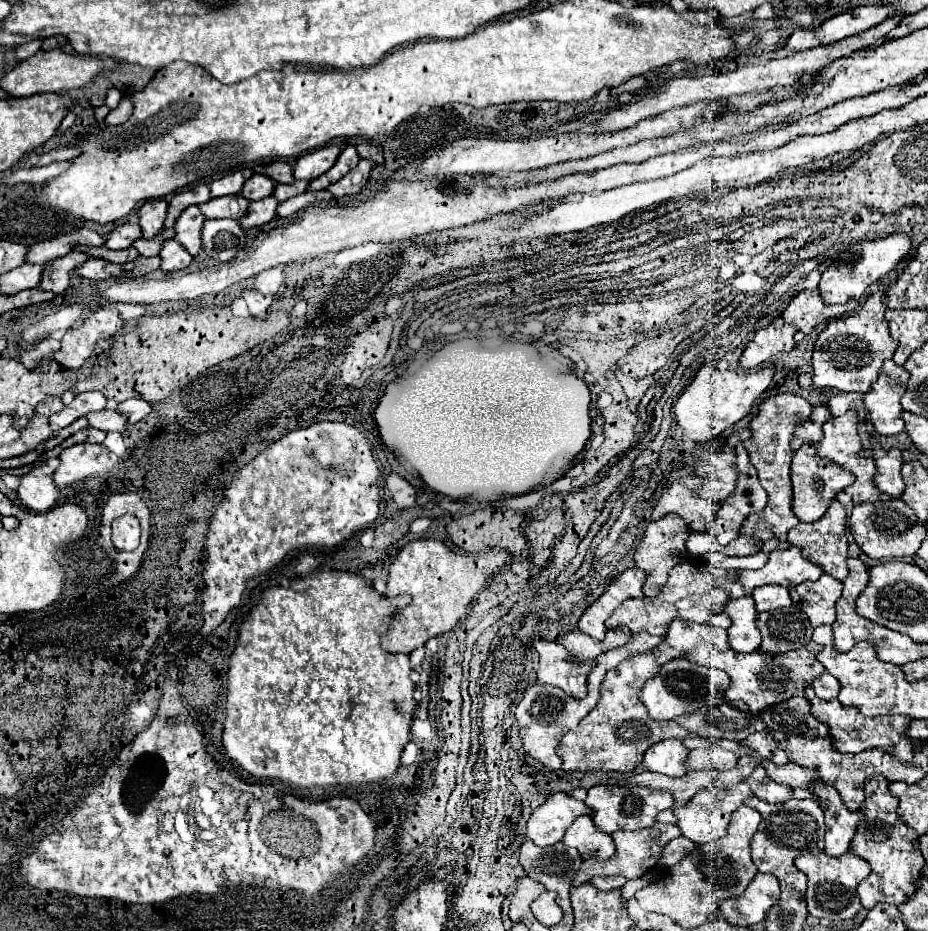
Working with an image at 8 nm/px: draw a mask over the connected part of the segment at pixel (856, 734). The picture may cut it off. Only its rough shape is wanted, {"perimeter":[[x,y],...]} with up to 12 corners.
{"perimeter":[[806,685],[810,713],[830,727],[834,749],[884,747],[912,761],[910,717],[864,717],[858,709],[818,699]]}

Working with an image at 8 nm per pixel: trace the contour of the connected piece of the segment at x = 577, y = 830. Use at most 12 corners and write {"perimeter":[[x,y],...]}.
{"perimeter":[[578,817],[564,835],[564,845],[582,859],[608,859],[614,841],[592,817]]}

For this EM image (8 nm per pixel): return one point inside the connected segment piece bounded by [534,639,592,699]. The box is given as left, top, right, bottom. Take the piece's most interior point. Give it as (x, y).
(553, 667)

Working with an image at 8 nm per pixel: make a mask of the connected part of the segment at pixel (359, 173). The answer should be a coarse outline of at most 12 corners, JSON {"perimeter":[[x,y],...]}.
{"perimeter":[[370,161],[360,163],[328,191],[340,199],[362,191],[370,177]]}

